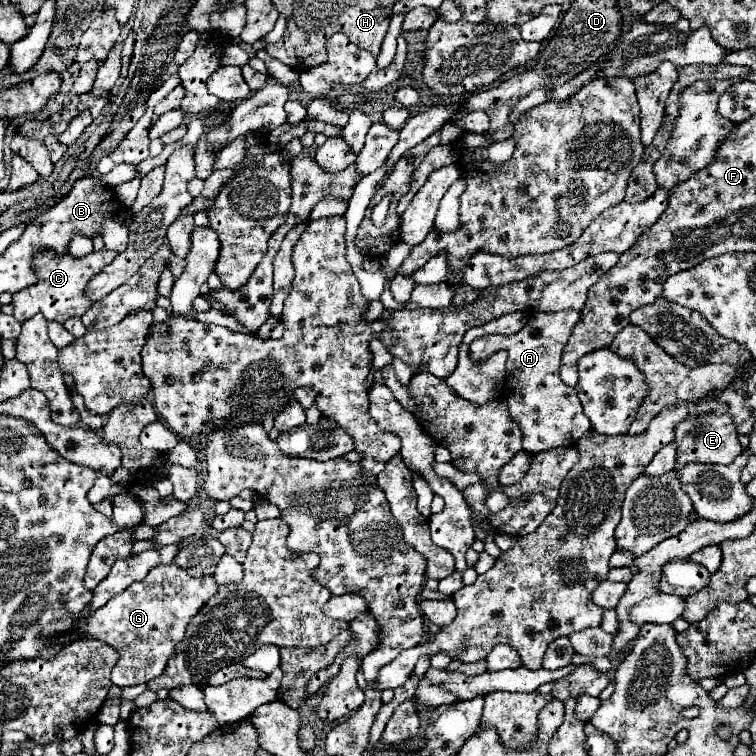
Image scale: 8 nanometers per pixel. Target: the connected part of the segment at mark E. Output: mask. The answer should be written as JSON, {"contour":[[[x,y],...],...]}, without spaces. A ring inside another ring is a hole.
{"contour":[[[706,413],[698,417],[688,417],[686,421],[678,423],[674,427],[674,447],[676,447],[676,463],[732,463],[740,453],[742,445],[738,443],[738,433],[734,427],[732,415],[718,415],[718,413]]]}

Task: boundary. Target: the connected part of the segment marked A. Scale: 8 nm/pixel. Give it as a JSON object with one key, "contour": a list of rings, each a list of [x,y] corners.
{"contour":[[[580,311],[536,313],[514,335],[498,335],[500,345],[508,351],[504,401],[510,419],[522,431],[522,447],[528,453],[540,453],[554,447],[576,445],[576,441],[590,431],[590,421],[582,413],[582,405],[574,387],[566,387],[560,379],[560,355],[580,319]]]}

